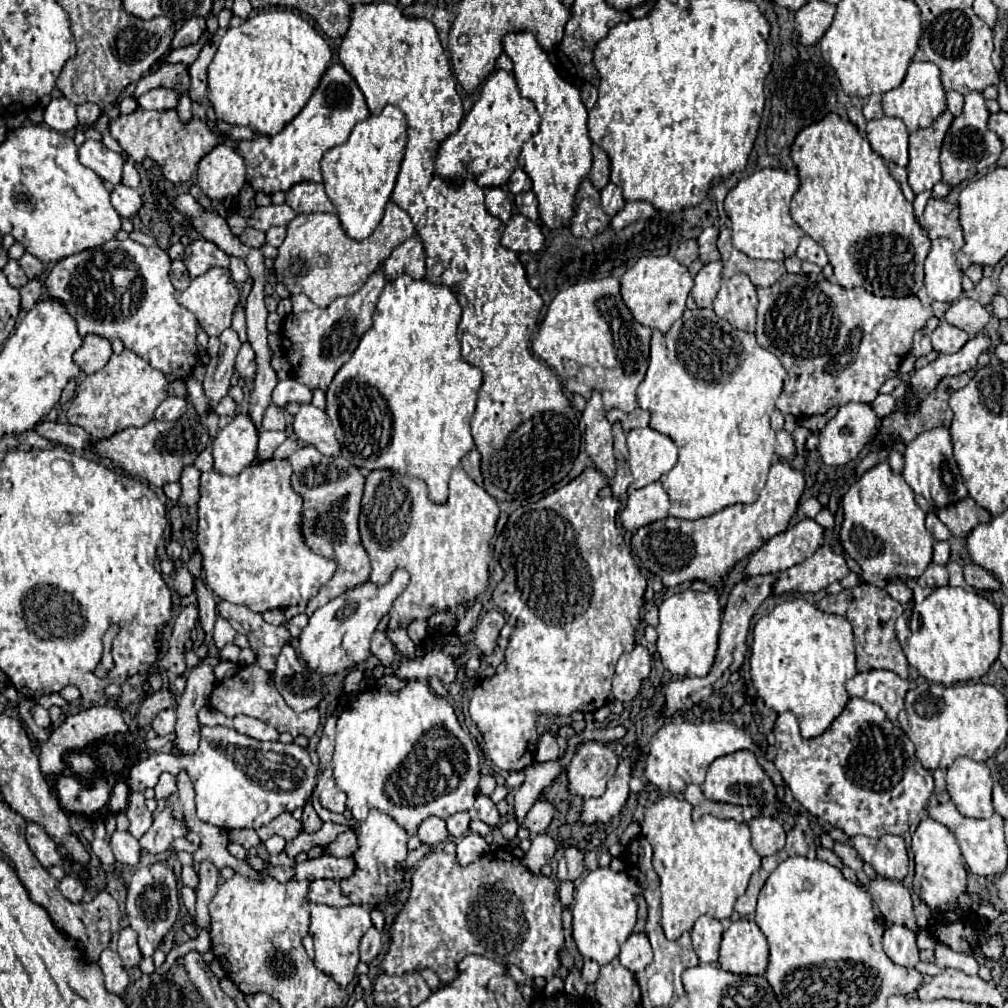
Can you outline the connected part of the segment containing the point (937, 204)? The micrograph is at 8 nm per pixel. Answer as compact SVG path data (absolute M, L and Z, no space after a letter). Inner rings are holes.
M929 199L925 213L921 217L921 227L923 231L929 229L929 239L937 239L937 237L947 237L953 241L955 251L959 251L965 241L963 241L963 231L959 225L959 207L945 201L945 199ZM927 209L933 209L933 213L929 213L929 227L927 227Z

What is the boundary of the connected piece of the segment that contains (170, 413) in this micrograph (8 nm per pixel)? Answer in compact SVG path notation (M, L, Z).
M167 397L157 409L155 409L155 419L161 421L175 421L187 411L187 401L181 397Z

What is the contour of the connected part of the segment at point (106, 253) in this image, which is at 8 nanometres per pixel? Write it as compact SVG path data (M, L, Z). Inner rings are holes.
M111 239L99 247L57 261L53 269L47 273L43 285L47 297L59 301L67 309L67 313L75 319L81 337L93 333L109 341L121 339L125 349L143 357L151 367L159 369L169 383L173 383L179 379L185 381L197 363L197 345L195 345L197 319L191 311L187 311L177 303L179 293L171 285L169 267L171 267L171 259L167 251L159 247L143 247L141 243L135 243L131 239L125 241Z

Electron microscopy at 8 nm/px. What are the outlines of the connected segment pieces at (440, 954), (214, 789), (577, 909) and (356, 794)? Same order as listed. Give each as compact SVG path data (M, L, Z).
M431 851L413 871L411 895L391 927L391 941L381 961L381 969L387 975L433 969L443 983L449 983L459 975L457 965L465 955L481 955L501 965L513 963L529 979L543 977L549 981L559 969L559 953L563 949L561 909L557 885L551 877L529 873L529 869L509 851L489 851L467 867L461 867L455 855Z
M201 727L201 743L199 749L189 755L187 761L187 773L195 785L195 801L197 801L197 817L209 825L221 827L225 831L229 829L259 829L261 825L267 825L281 813L293 813L295 809L303 807L317 783L317 767L311 763L311 757L305 747L299 747L295 743L283 745L281 741L263 743L257 739L251 739L247 735L237 733L229 727Z
M599 867L591 871L575 889L573 911L573 939L579 953L599 965L611 963L619 955L619 947L633 933L637 921L635 895L641 893L639 883L631 879L625 871L615 873L609 867Z
M413 679L399 693L363 691L339 715L331 765L335 783L347 795L347 809L355 821L363 823L371 809L379 809L393 817L409 835L415 835L419 825L431 815L447 819L473 807L479 783L479 753L471 737L461 729L453 707L429 689L427 683Z

